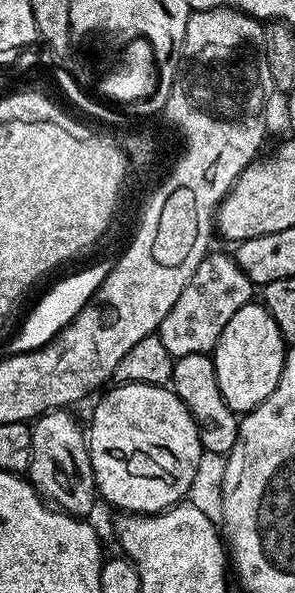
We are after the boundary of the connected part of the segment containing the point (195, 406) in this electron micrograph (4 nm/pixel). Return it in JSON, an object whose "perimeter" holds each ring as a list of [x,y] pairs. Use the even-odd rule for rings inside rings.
{"perimeter":[[[193,354],[176,358],[169,385],[176,396],[187,405],[188,412],[194,417],[195,424],[198,425],[203,451],[207,455],[225,456],[229,454],[232,444],[236,444],[238,439],[240,418],[232,408],[228,408],[224,396],[220,396],[220,384],[216,384],[216,368],[213,357],[210,354]]]}

